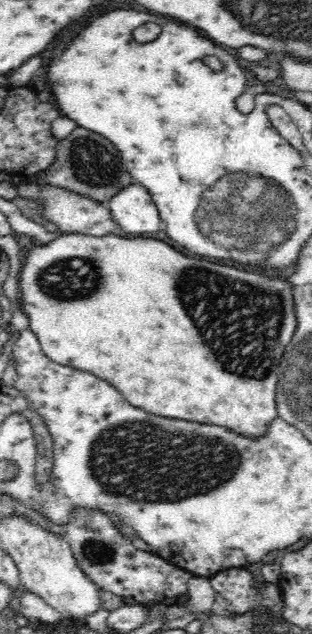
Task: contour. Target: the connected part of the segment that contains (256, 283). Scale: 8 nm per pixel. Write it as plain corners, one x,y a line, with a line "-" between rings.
61,233
41,245
33,246
27,253
25,262
22,263
18,273
20,287
19,305
29,319
29,328
36,334
38,343
46,357
72,369
86,371
109,385
112,385
134,407
146,409
148,413
186,419
186,421
200,421
228,427
232,432
246,437
258,437
266,434
269,424
279,418
276,412
276,367
284,353
284,347
290,343
294,329
296,329
296,311
294,311
294,295
292,285
282,275
266,275
252,269
212,263
202,257
188,257
164,241
158,239
126,239
115,234
94,237
84,233

